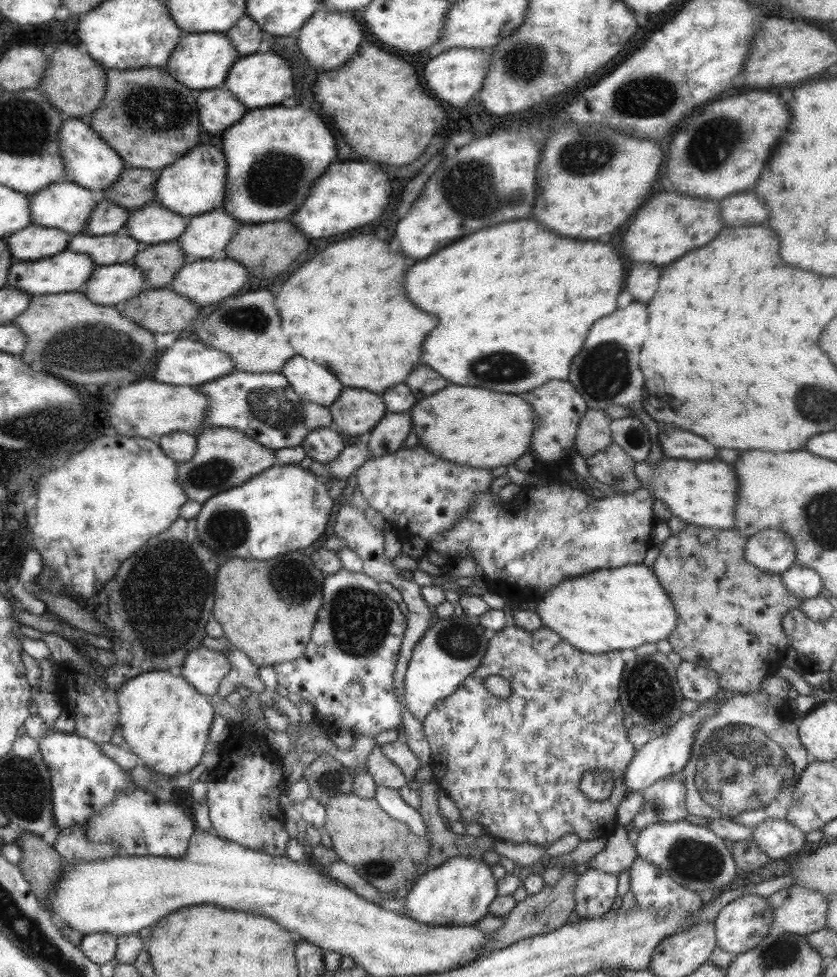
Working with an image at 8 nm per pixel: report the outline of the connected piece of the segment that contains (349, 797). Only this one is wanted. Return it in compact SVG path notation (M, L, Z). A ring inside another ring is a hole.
M349 792L331 797L324 811L323 828L330 836L334 853L380 892L394 894L406 887L420 864L426 861L430 842L413 836L406 824L387 816L374 799L362 799Z

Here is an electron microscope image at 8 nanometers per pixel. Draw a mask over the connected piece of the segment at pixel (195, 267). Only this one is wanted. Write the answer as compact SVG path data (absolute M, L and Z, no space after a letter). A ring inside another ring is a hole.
M219 256L183 264L174 272L169 289L175 295L183 296L195 305L219 306L217 304L219 300L228 300L233 297L245 281L247 281L247 271L244 266Z

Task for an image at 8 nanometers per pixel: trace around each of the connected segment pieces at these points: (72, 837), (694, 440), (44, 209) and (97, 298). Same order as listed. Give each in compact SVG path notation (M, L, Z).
M84 822L76 823L57 834L51 848L63 862L72 865L76 860L94 861L117 856L117 849L107 843L91 843L84 834Z
M659 424L657 442L663 456L667 459L699 461L709 460L711 456L715 456L715 448L709 442L705 442L703 438L699 438L691 432L667 428L661 424Z
M57 180L46 184L37 192L29 196L30 199L30 223L43 228L55 228L65 232L70 237L83 235L83 228L87 224L87 217L96 203L96 195L86 188Z
M131 263L93 267L80 292L93 304L118 307L123 301L135 298L139 292L143 292L143 279L138 268Z

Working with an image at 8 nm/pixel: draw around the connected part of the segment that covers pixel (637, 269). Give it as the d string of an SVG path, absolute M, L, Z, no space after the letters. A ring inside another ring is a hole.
M635 264L633 268L627 270L625 276L625 290L631 294L633 302L647 302L651 300L657 278L659 278L661 268L659 266L649 266L649 264Z

